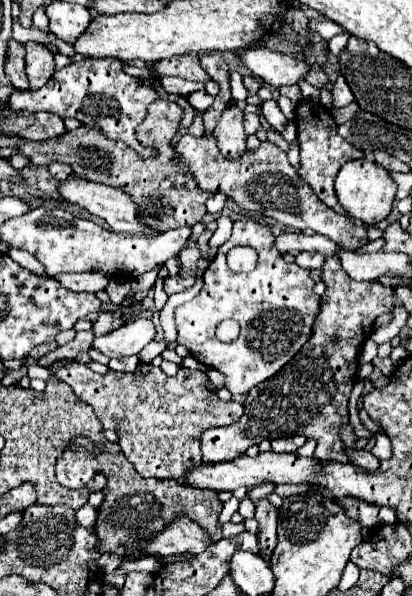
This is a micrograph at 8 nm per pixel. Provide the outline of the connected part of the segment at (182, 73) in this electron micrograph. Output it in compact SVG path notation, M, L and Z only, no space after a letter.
M174 56L170 60L158 62L154 66L154 72L158 76L180 76L184 80L194 80L194 82L204 82L204 84L210 80L210 76L200 66L198 56Z

